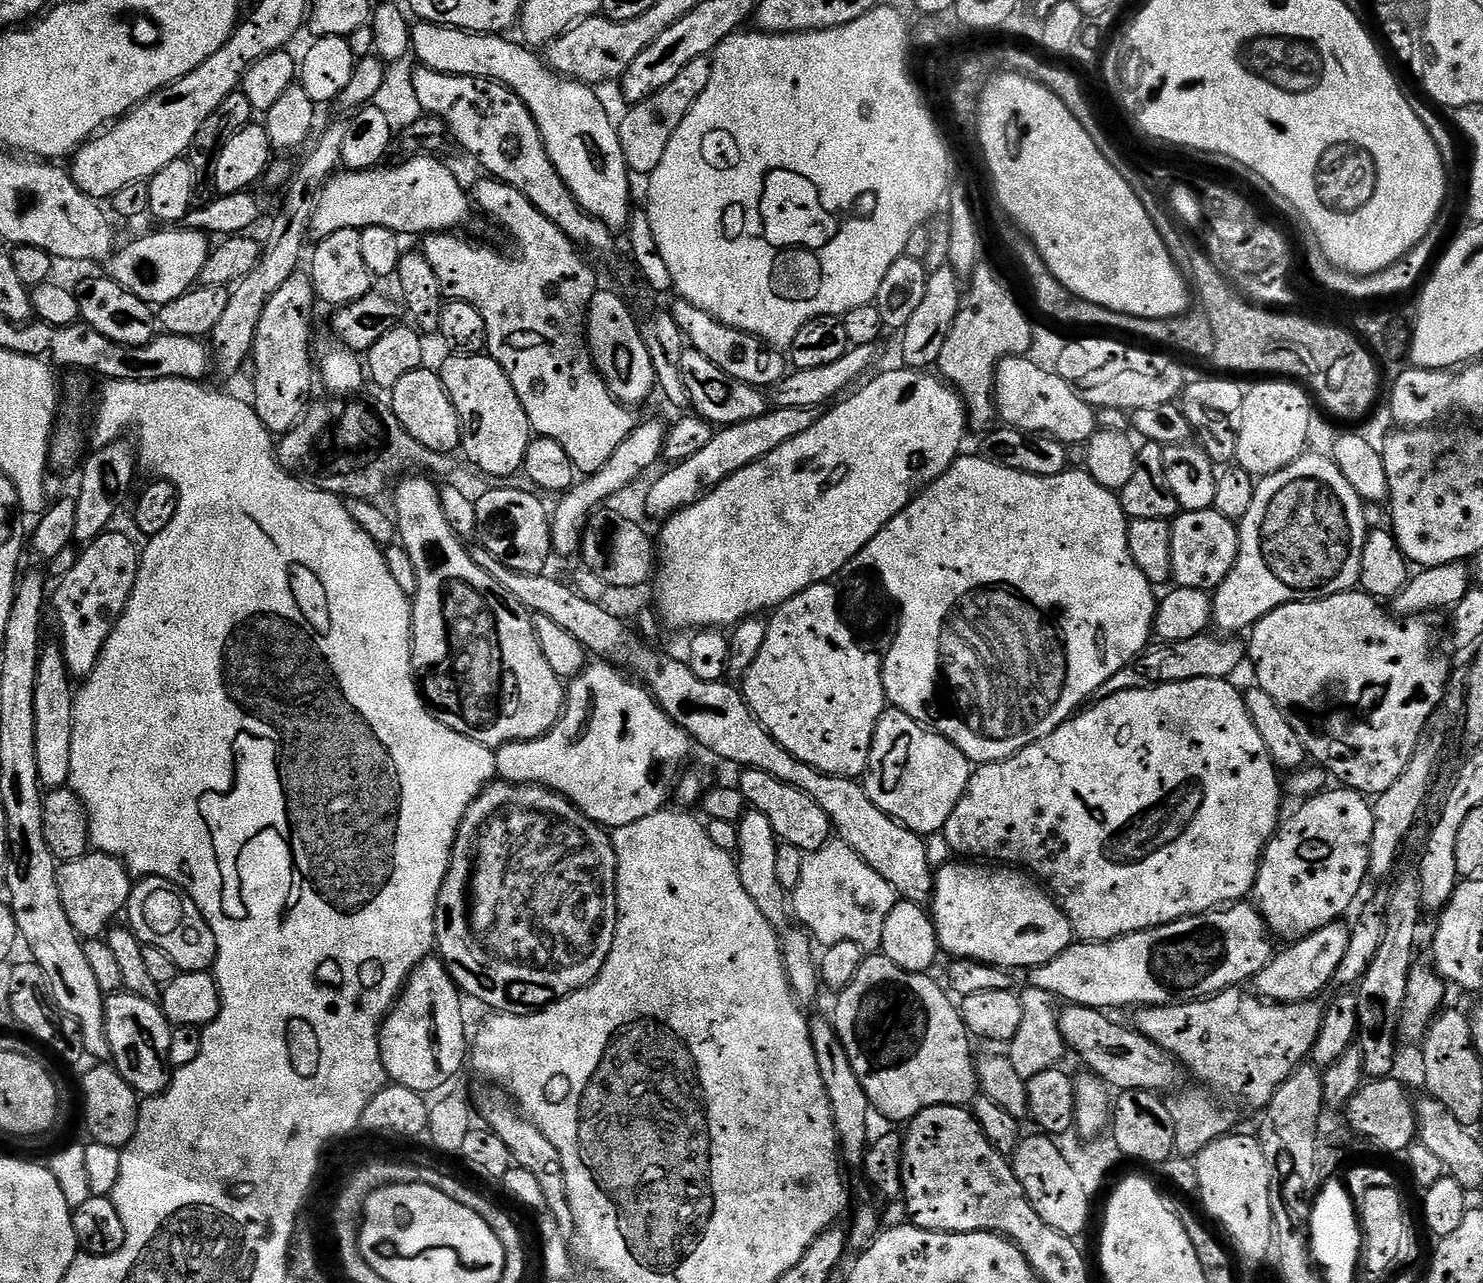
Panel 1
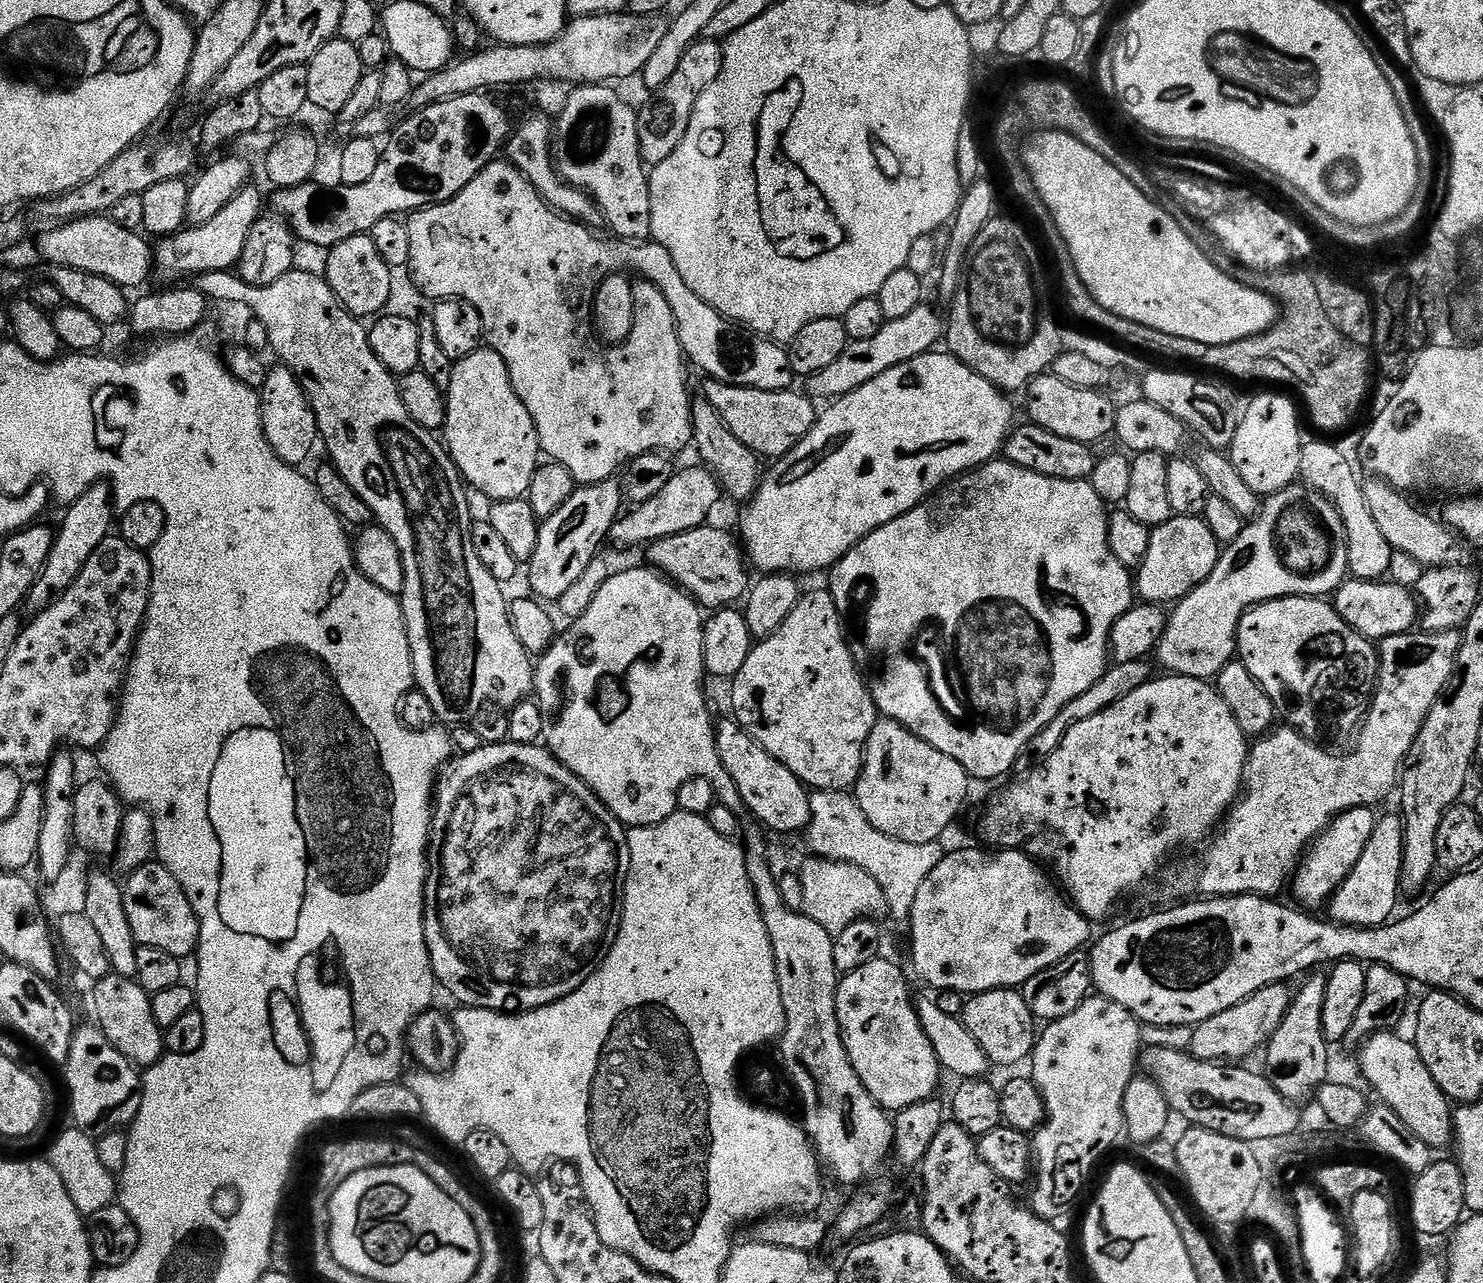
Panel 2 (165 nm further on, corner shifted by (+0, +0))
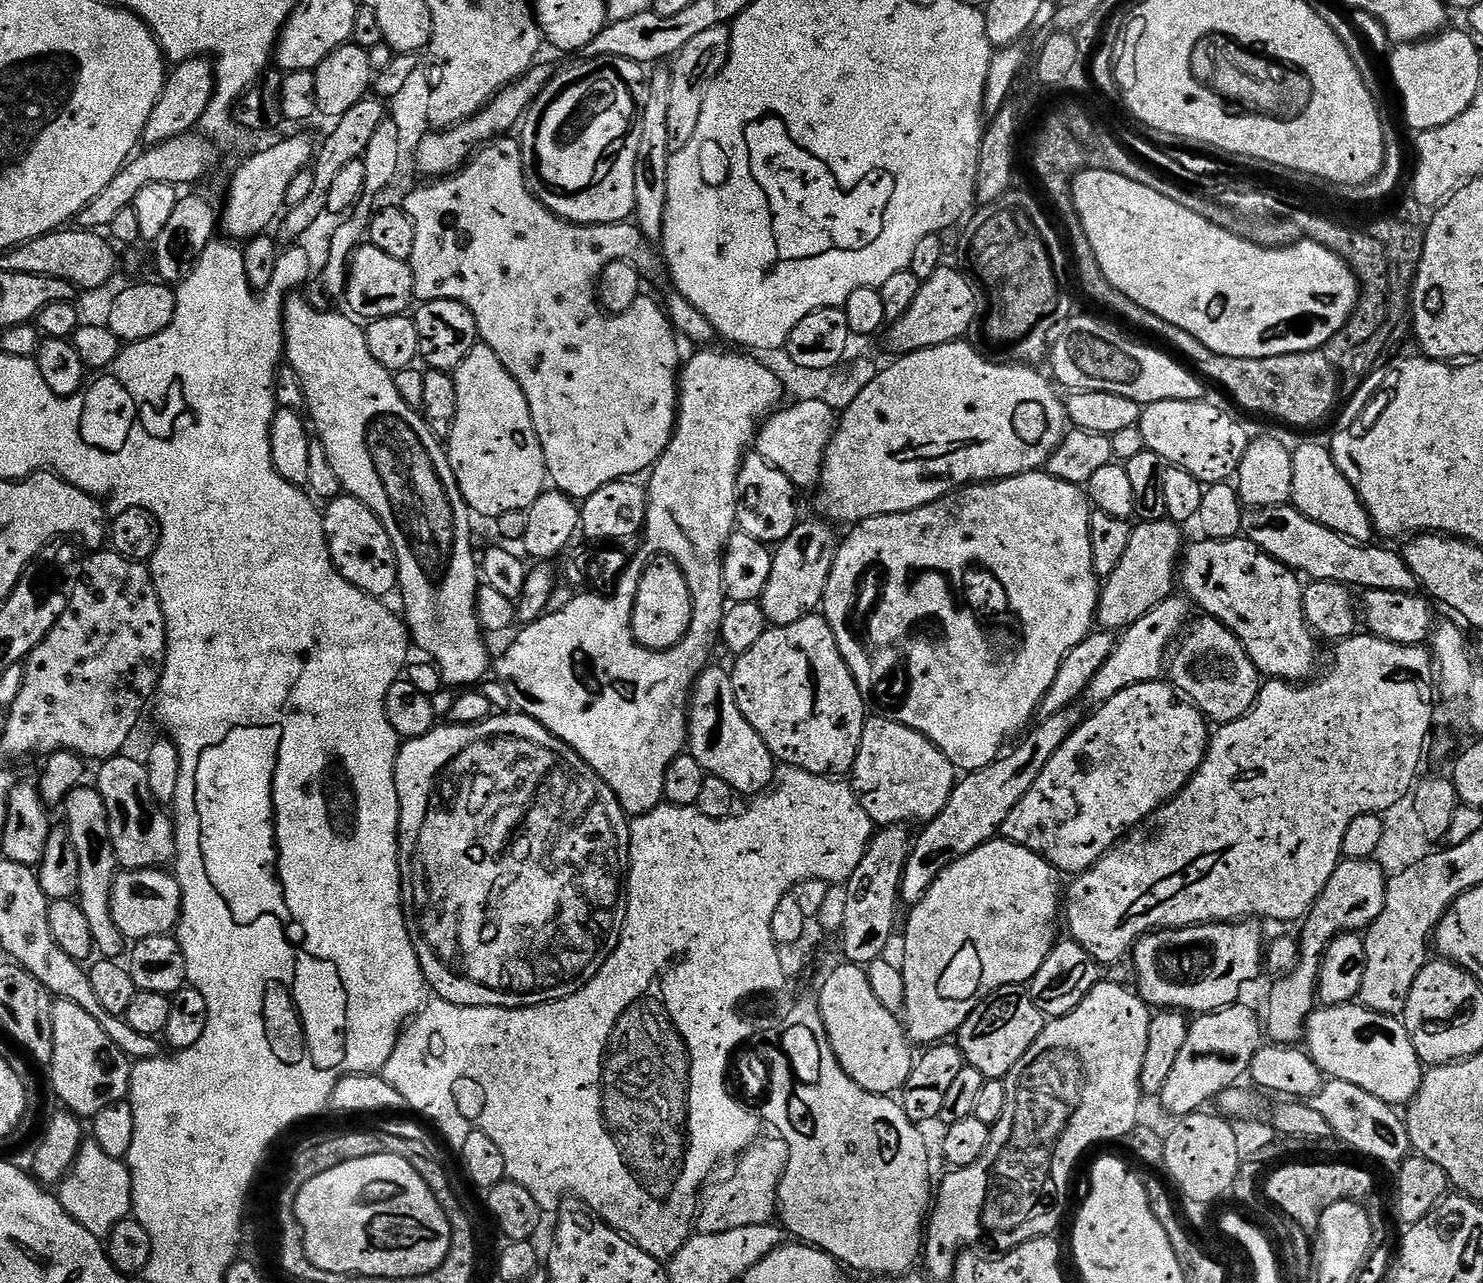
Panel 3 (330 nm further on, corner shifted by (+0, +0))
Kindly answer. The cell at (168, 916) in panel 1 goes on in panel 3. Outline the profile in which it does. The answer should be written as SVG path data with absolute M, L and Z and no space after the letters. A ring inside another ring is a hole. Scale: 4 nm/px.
M158 868L124 870L112 883L110 910L114 926L118 926L125 941L135 942L142 938L169 935L180 923L181 906L180 883L171 871Z

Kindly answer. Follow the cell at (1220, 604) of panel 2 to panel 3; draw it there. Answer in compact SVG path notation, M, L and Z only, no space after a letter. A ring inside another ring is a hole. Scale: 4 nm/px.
M1173 594L1158 606L1154 606L1150 614L1138 618L1138 622L1123 629L1122 635L1116 641L1116 649L1110 654L1110 658L1106 658L1106 666L1102 666L1102 670L1098 670L1098 674L1094 674L1094 678L1088 684L1087 699L1092 699L1093 705L1099 706L1130 686L1159 681L1160 671L1163 668L1165 671L1166 657L1173 647L1172 639L1176 635L1179 637L1189 623L1188 608L1190 609L1189 601L1183 595Z

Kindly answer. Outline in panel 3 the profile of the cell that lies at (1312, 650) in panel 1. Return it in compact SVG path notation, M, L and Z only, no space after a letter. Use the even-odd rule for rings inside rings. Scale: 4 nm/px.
M1200 538L1197 544L1189 543L1182 553L1178 584L1181 589L1184 587L1183 595L1195 607L1197 604L1205 617L1220 621L1236 635L1265 677L1304 682L1313 675L1318 640L1302 610L1301 577L1254 546L1254 542L1243 538Z

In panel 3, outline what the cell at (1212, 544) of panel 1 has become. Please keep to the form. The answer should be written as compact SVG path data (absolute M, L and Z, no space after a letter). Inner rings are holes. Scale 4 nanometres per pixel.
M1167 518L1140 522L1133 527L1122 562L1118 562L1114 574L1106 577L1100 590L1096 619L1101 629L1129 628L1138 622L1138 618L1150 614L1154 606L1173 595L1178 584L1178 565L1186 547L1186 539L1180 532L1183 532L1181 525L1173 524Z

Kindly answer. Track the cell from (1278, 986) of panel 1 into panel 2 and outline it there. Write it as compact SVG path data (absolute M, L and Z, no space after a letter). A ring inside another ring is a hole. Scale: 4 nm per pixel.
M1287 983L1268 984L1254 995L1238 1002L1238 1006L1230 1006L1230 1010L1214 1014L1214 1018L1202 1022L1191 1031L1192 1042L1188 1046L1191 1055L1213 1062L1240 1062L1243 1061L1240 1060L1243 1056L1248 1056L1251 1052L1259 1053L1267 1045L1274 1030L1282 1026L1282 1018L1286 1016L1293 995L1293 989Z

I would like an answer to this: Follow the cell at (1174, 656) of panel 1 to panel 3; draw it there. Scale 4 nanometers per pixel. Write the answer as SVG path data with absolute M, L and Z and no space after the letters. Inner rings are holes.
M1069 710L1045 716L1039 722L1041 724L1037 723L1019 741L1021 744L1013 752L1005 751L990 766L967 773L950 794L950 802L946 802L942 814L923 825L924 833L917 840L915 837L914 847L909 851L904 867L904 876L900 880L900 899L905 905L911 906L920 901L930 885L955 862L957 856L970 854L970 850L978 850L978 846L987 840L997 839L1000 827L1006 818L1010 818L1010 810L1022 802L1030 786L1034 786L1038 774L1042 774L1046 762L1054 758L1066 738L1070 738L1072 731L1082 723L1082 716L1076 710Z

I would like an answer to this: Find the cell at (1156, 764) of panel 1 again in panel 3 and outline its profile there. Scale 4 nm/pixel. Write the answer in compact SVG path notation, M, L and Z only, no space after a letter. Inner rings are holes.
M1171 683L1135 684L1118 694L1114 694L1114 698L1099 705L1095 711L1096 713L1089 720L1087 717L1072 731L1070 738L1066 738L1064 745L1056 751L1054 758L1050 758L1050 762L1046 762L1046 766L1042 770L1042 774L1038 774L1034 786L1030 786L1030 790L1024 795L1022 802L1018 802L1018 806L1014 806L1014 810L1010 810L1010 818L1006 818L1006 822L999 831L999 835L1003 839L1014 842L1018 846L1026 846L1026 850L1030 850L1041 856L1046 862L1050 862L1052 867L1061 874L1067 874L1067 872L1079 874L1094 867L1113 846L1119 844L1125 836L1129 835L1137 824L1143 822L1147 816L1152 815L1162 805L1175 798L1187 786L1192 775L1202 766L1204 755L1208 752L1209 721L1205 720L1203 714L1196 709L1195 704L1181 698Z

